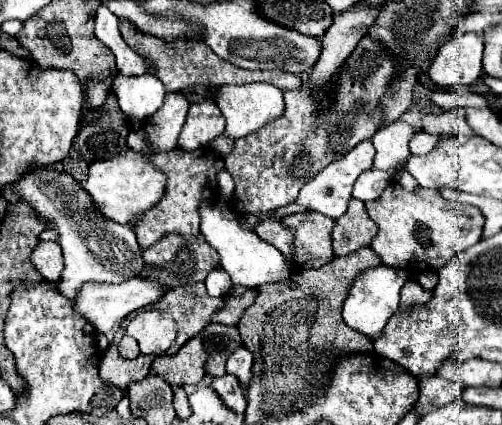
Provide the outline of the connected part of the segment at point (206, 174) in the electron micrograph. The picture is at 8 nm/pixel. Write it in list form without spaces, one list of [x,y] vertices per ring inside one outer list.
[[[203,147],[197,151],[173,149],[167,153],[153,153],[147,159],[151,161],[151,165],[155,165],[159,171],[163,171],[167,175],[167,187],[165,187],[163,199],[157,205],[153,205],[151,209],[147,209],[133,225],[139,247],[147,249],[169,233],[183,235],[183,237],[197,237],[201,233],[201,229],[199,229],[199,223],[201,223],[199,205],[203,201],[217,203],[217,199],[219,199],[217,173],[225,169],[223,159],[211,147]]]

